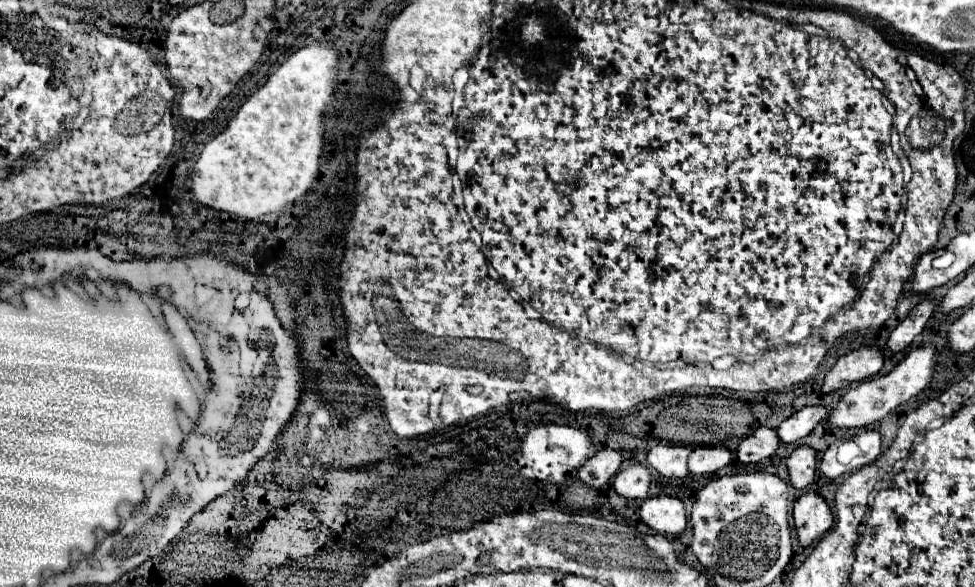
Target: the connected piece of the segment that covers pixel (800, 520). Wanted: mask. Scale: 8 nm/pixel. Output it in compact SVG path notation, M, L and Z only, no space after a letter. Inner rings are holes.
M807 491L795 501L795 529L803 547L817 541L833 525L833 513L829 503L817 491Z

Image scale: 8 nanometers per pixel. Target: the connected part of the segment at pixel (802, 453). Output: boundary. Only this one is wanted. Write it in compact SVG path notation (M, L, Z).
M801 445L797 447L789 459L787 459L787 469L789 469L789 477L793 487L803 489L809 483L813 483L813 475L815 475L815 467L817 467L817 459L815 459L815 449L809 445Z

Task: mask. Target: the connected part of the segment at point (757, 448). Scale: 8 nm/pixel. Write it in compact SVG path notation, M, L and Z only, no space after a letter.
M757 427L755 433L751 433L747 439L741 441L737 449L737 459L743 463L759 463L765 457L771 457L779 447L779 437L775 429L769 427Z

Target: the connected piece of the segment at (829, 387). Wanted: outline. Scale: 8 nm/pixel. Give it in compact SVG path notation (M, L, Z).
M859 347L855 351L849 351L841 355L831 371L825 375L823 391L829 393L837 387L853 383L853 381L863 381L867 377L873 377L881 371L883 367L883 349L879 347Z

